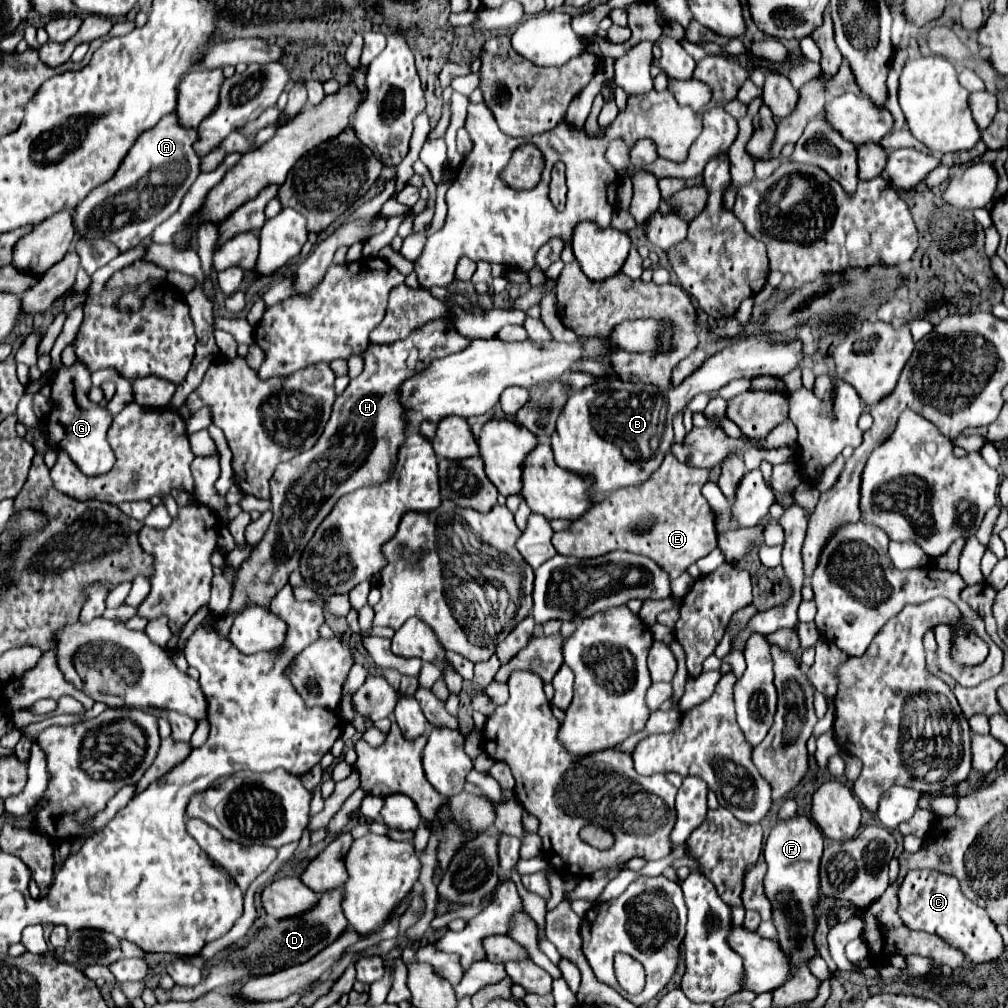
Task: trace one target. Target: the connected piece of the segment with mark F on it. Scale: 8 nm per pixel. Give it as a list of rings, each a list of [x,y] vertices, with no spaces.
[[[795,816],[779,820],[771,830],[765,848],[767,876],[765,892],[773,904],[773,922],[777,926],[777,940],[791,954],[795,964],[807,966],[809,958],[817,954],[813,944],[815,932],[815,904],[819,902],[819,860],[823,854],[823,834],[811,816]]]

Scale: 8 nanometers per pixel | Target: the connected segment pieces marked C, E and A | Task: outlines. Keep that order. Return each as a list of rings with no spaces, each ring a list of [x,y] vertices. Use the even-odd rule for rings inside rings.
[[[911,870],[899,888],[899,916],[909,930],[939,934],[951,946],[963,950],[967,960],[975,966],[995,962],[1003,952],[1003,940],[995,922],[983,908],[963,896],[953,876],[935,870]]]
[[[667,452],[667,458],[663,458],[659,470],[655,470],[647,482],[607,494],[579,520],[571,522],[567,530],[555,532],[553,546],[559,554],[577,558],[595,558],[613,550],[643,554],[655,560],[669,574],[669,578],[675,580],[693,562],[707,556],[717,546],[715,516],[701,494],[701,488],[709,478],[709,468],[691,468]],[[647,514],[653,514],[657,518],[657,524],[649,534],[635,534],[631,526]]]
[[[169,114],[157,126],[143,132],[137,138],[135,146],[127,152],[123,166],[119,166],[111,182],[97,186],[71,212],[77,236],[87,240],[107,238],[115,242],[121,252],[135,248],[161,222],[177,212],[181,198],[199,176],[199,156],[193,150],[197,138],[197,130],[179,126],[175,114]]]

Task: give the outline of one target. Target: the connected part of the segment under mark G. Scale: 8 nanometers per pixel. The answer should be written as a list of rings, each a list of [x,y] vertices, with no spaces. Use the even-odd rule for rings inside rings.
[[[75,360],[73,366],[59,366],[55,380],[51,382],[51,412],[46,418],[48,429],[47,444],[53,451],[67,452],[79,470],[87,476],[105,474],[115,464],[115,454],[107,442],[107,430],[113,422],[113,416],[107,408],[89,400],[91,388],[91,370],[83,362]]]

